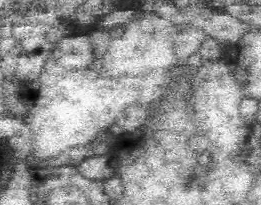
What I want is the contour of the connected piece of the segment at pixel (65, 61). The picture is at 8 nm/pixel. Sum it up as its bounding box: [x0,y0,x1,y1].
[51,34,97,71]

